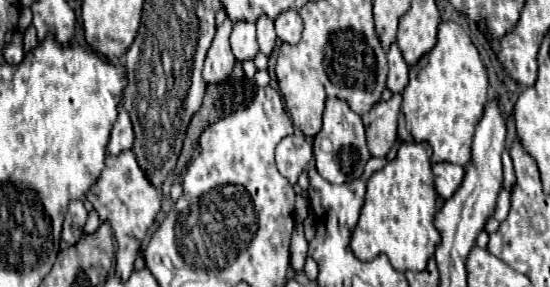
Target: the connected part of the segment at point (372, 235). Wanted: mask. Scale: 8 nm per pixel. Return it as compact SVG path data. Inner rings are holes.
M401 143L397 157L389 161L383 169L371 175L367 181L367 195L365 205L359 215L359 223L351 237L351 247L357 259L361 261L373 261L377 255L387 255L391 265L397 271L421 271L425 269L429 257L435 253L437 245L441 243L441 235L433 225L435 215L435 199L437 191L433 185L433 173L431 173L431 147L427 143Z

